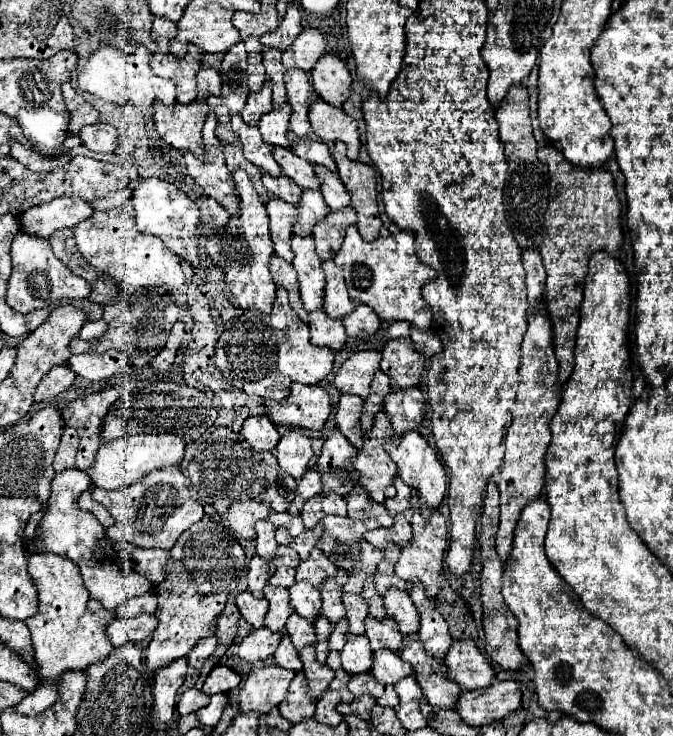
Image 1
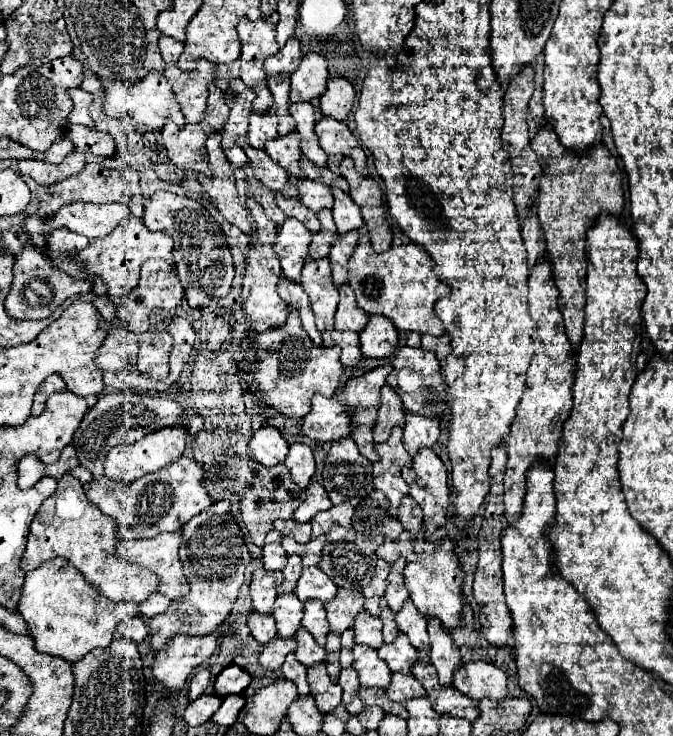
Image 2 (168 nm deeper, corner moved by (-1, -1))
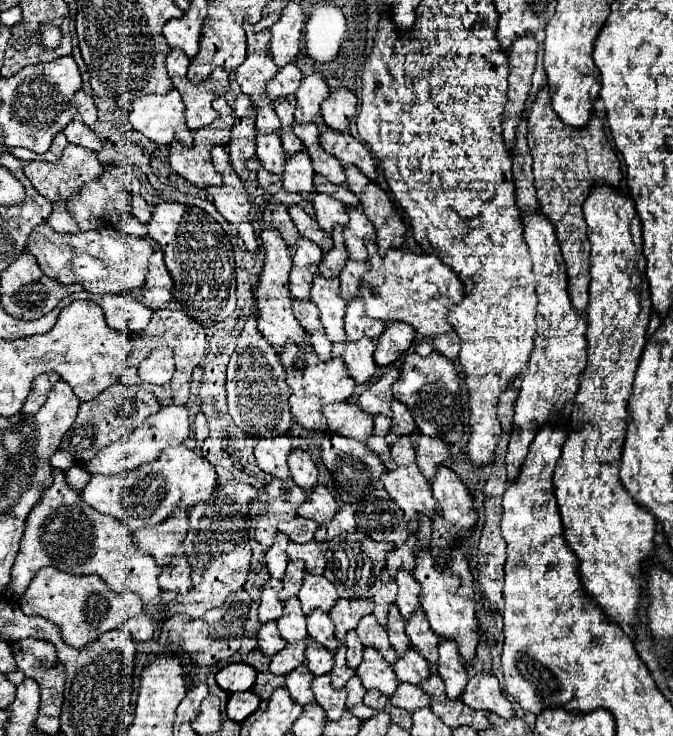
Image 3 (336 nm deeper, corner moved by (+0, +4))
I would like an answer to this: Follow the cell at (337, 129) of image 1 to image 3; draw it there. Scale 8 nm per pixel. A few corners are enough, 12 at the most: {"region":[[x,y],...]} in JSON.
{"region":[[325,129],[321,147],[343,167],[355,165],[373,183],[377,167],[353,135]]}

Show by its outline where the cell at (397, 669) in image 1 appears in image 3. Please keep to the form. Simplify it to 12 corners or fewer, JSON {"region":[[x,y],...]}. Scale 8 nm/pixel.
{"region":[[399,683],[391,703],[413,713],[429,707],[419,685]]}

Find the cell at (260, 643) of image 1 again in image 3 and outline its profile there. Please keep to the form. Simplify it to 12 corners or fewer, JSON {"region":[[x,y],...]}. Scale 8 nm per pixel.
{"region":[[307,641],[287,645],[271,659],[271,673],[285,675],[305,663]]}

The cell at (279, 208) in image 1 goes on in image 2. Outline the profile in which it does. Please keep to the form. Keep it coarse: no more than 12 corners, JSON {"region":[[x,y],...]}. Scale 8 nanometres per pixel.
{"region":[[296,218],[278,228],[274,252],[284,276],[300,282],[310,230]]}

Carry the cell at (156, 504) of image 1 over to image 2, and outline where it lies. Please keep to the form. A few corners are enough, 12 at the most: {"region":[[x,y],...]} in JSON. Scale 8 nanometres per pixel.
{"region":[[180,458],[134,482],[102,476],[88,500],[120,540],[180,532],[212,504]]}

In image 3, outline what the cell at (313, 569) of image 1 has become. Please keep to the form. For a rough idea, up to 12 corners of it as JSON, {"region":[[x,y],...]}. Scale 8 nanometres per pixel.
{"region":[[305,575],[297,597],[305,615],[339,599],[323,575]]}

